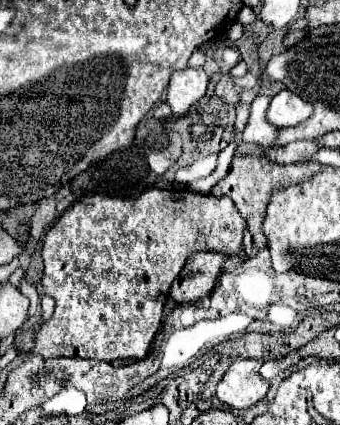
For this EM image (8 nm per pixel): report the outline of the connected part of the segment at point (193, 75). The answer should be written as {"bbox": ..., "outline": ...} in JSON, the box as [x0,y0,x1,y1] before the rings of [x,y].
{"bbox":[168,68,208,116],"outline":[[[186,68],[176,72],[168,84],[168,104],[176,116],[184,116],[190,106],[204,98],[208,76],[202,68]]]}

